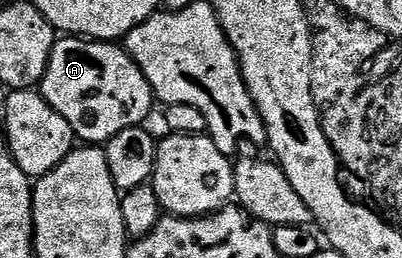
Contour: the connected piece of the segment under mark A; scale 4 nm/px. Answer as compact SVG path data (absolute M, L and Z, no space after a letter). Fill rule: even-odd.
M62 35L55 40L40 92L60 116L68 119L75 138L91 146L105 146L107 141L120 135L120 131L139 128L145 122L142 120L153 111L154 105L156 106L154 92L148 79L144 79L144 71L136 67L136 63L121 44L83 39L77 35Z

